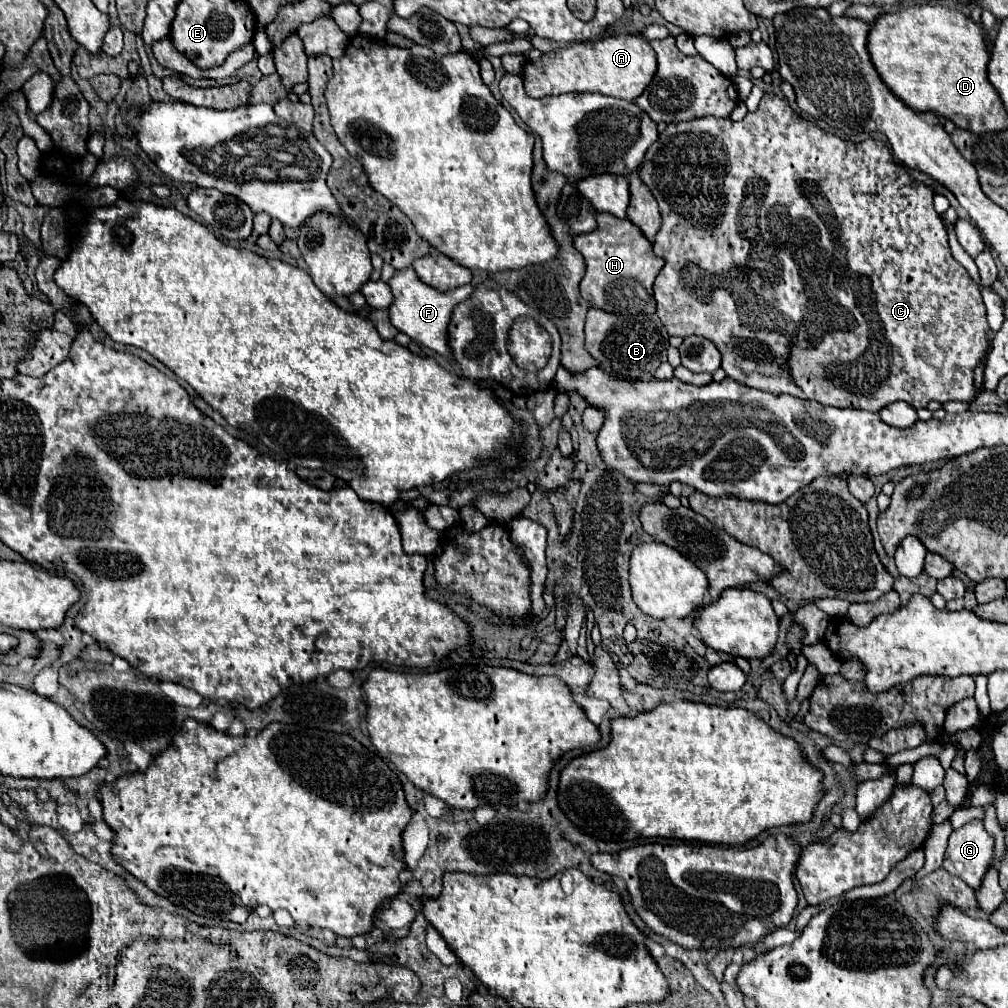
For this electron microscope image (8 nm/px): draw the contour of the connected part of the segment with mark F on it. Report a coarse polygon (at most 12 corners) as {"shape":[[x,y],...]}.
{"shape":[[413,269],[389,281],[393,325],[453,361],[451,315],[473,285],[439,293]]}

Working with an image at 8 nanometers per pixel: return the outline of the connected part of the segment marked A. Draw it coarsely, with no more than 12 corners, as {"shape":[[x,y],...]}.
{"shape":[[641,35],[567,45],[523,65],[529,97],[637,99],[657,69]]}

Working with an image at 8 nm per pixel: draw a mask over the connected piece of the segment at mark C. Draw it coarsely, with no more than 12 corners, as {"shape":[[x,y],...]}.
{"shape":[[765,93],[653,143],[669,335],[973,399],[981,291],[883,141]]}

